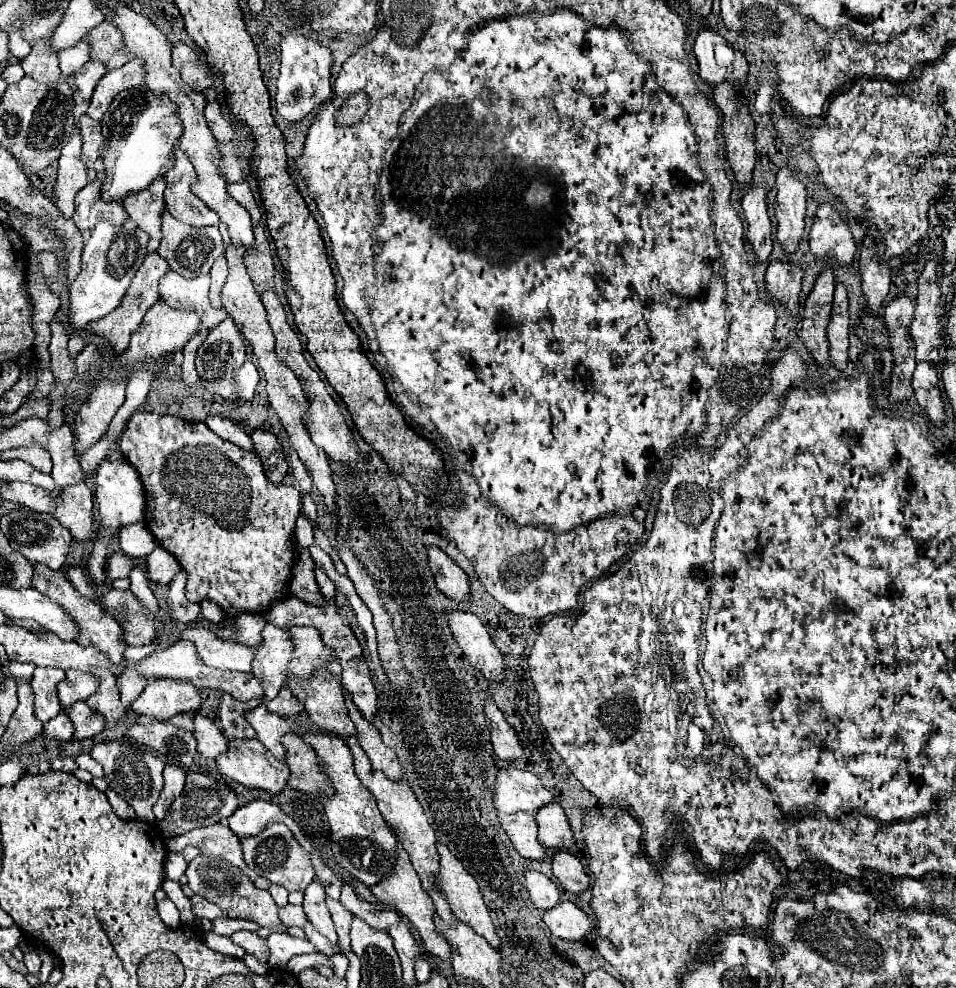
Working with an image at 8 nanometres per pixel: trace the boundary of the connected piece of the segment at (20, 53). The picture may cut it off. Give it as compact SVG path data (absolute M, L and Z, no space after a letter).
M13 31L13 33L9 33L9 51L13 57L23 59L31 53L31 45L21 37L19 31Z

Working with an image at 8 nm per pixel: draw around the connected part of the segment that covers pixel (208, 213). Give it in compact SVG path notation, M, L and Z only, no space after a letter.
M175 149L175 165L165 175L165 209L179 221L201 227L201 225L219 225L219 217L211 211L199 197L191 193L191 185L195 183L195 171L189 157Z

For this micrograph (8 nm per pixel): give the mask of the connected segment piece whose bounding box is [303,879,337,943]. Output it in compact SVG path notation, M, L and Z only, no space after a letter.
M313 879L313 883L305 889L305 901L303 909L307 919L315 925L319 933L323 933L331 943L337 943L335 925L331 921L331 915L325 905L325 887L319 883L319 879Z

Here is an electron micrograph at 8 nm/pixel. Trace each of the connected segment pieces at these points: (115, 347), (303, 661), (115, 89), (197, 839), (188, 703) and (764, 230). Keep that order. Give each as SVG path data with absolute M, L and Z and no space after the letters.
M149 253L149 255L145 257L145 261L141 263L141 267L137 269L137 273L135 273L135 277L133 277L133 281L131 281L131 285L129 285L129 289L127 289L127 293L125 293L121 305L119 305L115 311L111 311L107 317L101 317L99 321L91 321L85 331L103 337L105 343L109 345L109 351L111 351L113 355L123 353L123 351L127 349L127 345L129 345L131 333L141 325L141 321L143 321L143 317L145 317L145 313L147 313L147 309L153 307L153 305L159 301L159 291L157 291L159 279L161 279L167 271L169 271L167 261L163 261L163 257L159 257L159 253Z
M291 627L289 635L293 641L293 653L287 665L289 675L305 677L331 657L331 649L323 645L319 631L311 627Z
M133 59L119 69L107 71L95 87L95 93L91 97L91 105L87 109L87 115L91 119L101 119L103 113L107 111L107 107L111 105L111 101L121 91L139 87L141 83L143 83L143 61L139 61L139 59Z
M215 823L215 825L199 827L199 829L193 829L189 833L167 839L167 847L173 853L179 853L187 845L199 847L203 855L219 855L219 857L227 859L231 865L239 867L259 889L267 890L271 886L269 880L257 875L253 869L247 867L247 863L243 861L241 839L235 833L231 833L231 829L227 825Z
M155 679L149 681L131 711L137 715L147 715L159 721L167 721L177 713L197 711L201 705L201 693L187 681Z
M761 187L749 189L741 205L747 219L747 241L751 243L757 261L767 261L771 255L771 221L767 215L765 191Z

